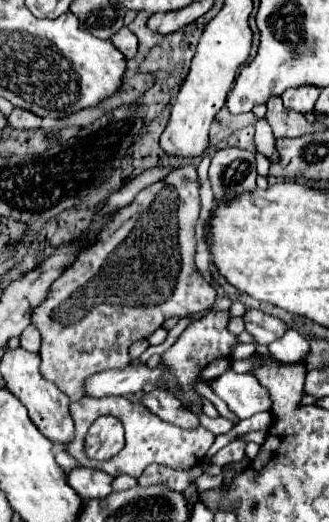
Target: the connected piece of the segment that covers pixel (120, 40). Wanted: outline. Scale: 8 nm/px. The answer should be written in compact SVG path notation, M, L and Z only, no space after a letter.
M119 29L115 37L111 37L111 43L125 55L125 59L133 59L137 53L137 37L127 29Z

